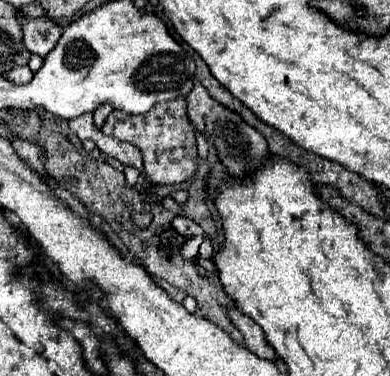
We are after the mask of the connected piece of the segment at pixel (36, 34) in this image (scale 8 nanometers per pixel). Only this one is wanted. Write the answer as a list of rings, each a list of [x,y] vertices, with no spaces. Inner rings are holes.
[[[21,16],[21,24],[23,24],[23,44],[27,46],[29,52],[45,58],[57,44],[57,40],[61,38],[63,34],[63,28],[49,22],[49,20],[43,20],[43,18],[37,18],[37,20],[27,20]]]

